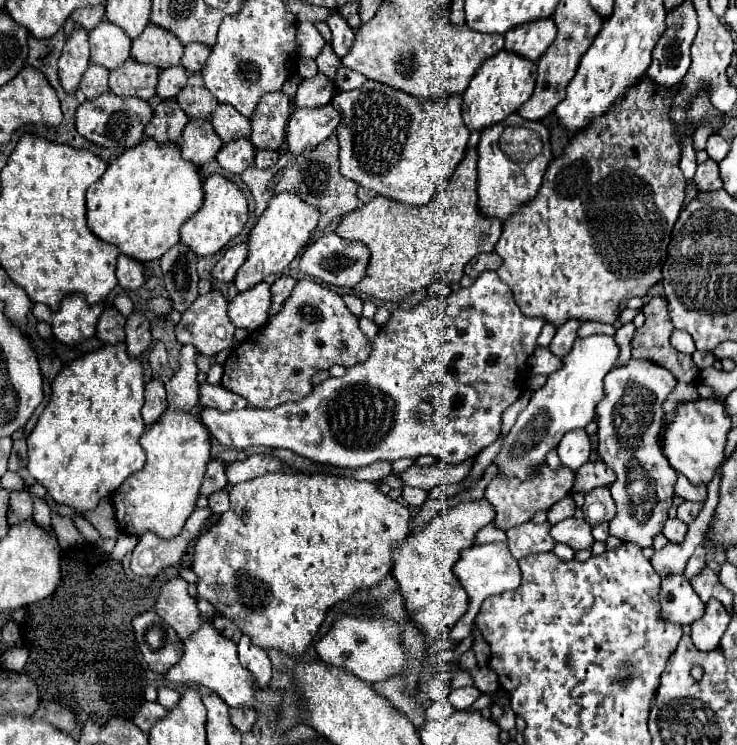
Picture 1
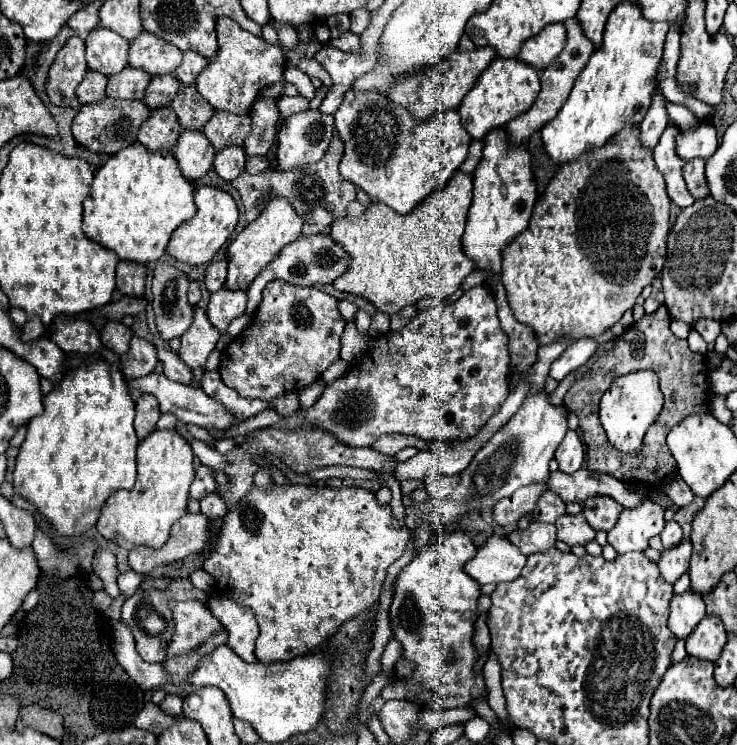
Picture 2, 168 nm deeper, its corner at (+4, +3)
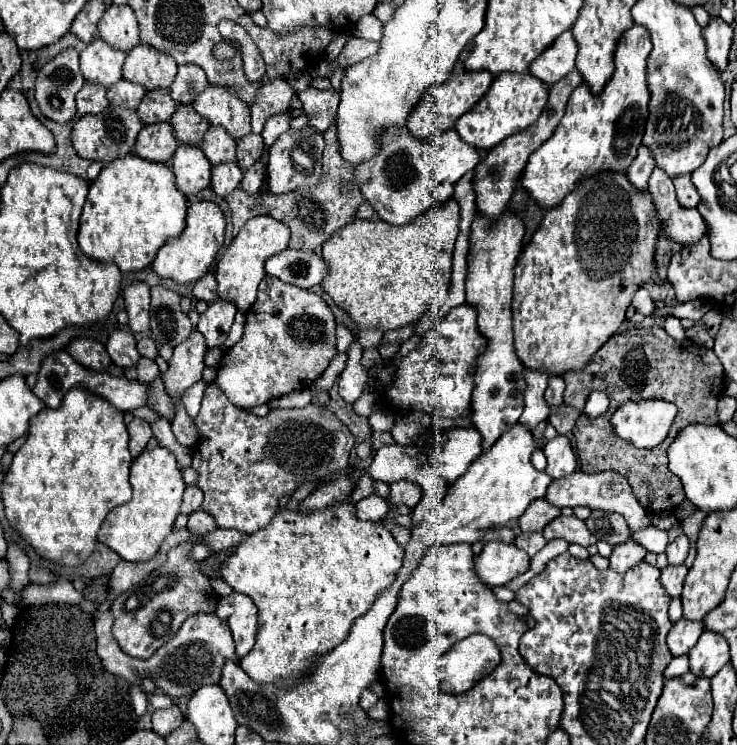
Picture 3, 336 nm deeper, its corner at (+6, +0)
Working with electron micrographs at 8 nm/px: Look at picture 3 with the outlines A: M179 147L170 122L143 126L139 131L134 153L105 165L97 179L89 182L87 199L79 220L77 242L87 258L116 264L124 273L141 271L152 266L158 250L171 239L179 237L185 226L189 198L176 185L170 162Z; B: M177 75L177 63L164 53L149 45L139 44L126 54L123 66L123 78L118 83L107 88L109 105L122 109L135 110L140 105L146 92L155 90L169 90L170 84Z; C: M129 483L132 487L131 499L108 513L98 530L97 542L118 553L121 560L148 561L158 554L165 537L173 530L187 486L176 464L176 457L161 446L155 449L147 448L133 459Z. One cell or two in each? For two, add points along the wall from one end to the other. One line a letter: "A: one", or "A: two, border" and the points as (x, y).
A: two, border (134, 153), (147, 160), (169, 164)
B: two, border (122, 78), (137, 82), (147, 91)
C: one

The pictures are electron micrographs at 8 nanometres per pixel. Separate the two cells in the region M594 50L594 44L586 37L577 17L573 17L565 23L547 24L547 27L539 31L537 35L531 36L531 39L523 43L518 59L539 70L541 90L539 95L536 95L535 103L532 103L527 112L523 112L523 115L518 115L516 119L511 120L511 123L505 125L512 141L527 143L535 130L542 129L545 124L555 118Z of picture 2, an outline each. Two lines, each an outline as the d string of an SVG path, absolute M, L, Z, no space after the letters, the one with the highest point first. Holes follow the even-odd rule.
M577 17L565 22L564 29L567 29L567 45L564 46L563 52L560 52L560 55L552 60L552 63L547 64L547 67L539 71L541 90L539 95L536 95L535 103L532 103L530 109L523 112L523 115L518 115L516 119L511 120L511 123L505 125L510 139L515 143L527 143L535 130L542 129L545 124L555 118L556 113L559 112L570 95L576 78L579 77L581 70L588 63L590 55L594 53L594 44L586 37Z
M564 23L547 24L537 35L523 43L518 59L540 71L563 52L565 45L567 29L564 29Z

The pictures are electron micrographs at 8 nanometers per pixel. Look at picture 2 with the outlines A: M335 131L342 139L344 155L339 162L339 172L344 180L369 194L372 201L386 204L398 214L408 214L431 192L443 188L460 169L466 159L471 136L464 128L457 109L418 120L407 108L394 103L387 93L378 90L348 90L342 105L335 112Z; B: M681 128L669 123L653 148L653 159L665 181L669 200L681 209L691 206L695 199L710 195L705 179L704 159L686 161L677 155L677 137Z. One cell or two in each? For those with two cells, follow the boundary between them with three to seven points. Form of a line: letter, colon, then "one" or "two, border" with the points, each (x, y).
A: one
B: two, border (687, 161), (682, 167), (682, 177), (685, 186), (695, 198)

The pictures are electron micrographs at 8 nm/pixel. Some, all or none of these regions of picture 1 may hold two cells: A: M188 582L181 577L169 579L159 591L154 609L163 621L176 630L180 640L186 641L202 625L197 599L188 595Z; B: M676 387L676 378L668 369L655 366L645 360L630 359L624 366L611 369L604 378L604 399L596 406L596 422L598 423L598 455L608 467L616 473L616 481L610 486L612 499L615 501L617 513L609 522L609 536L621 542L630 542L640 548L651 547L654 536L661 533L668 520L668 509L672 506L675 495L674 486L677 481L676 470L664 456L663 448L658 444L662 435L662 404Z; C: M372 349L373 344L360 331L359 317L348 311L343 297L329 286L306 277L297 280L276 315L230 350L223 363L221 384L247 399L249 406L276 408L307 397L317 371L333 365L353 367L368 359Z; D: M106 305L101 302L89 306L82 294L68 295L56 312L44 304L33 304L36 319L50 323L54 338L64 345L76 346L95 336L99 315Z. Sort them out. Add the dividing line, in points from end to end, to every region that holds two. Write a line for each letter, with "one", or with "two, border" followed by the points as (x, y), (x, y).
A: one
B: one
C: one
D: one

